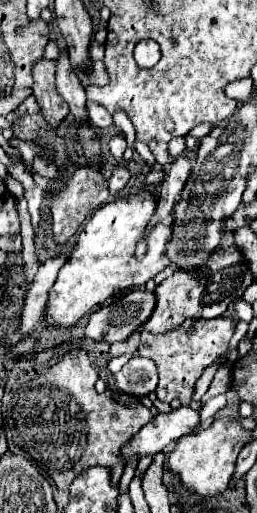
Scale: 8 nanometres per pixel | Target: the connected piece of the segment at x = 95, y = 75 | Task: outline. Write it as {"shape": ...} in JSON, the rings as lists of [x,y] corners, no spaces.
{"shape":[[[102,60],[93,62],[88,76],[78,70],[75,70],[75,73],[78,76],[81,76],[81,83],[85,86],[98,85],[102,87],[107,85],[110,81],[106,67]]]}

